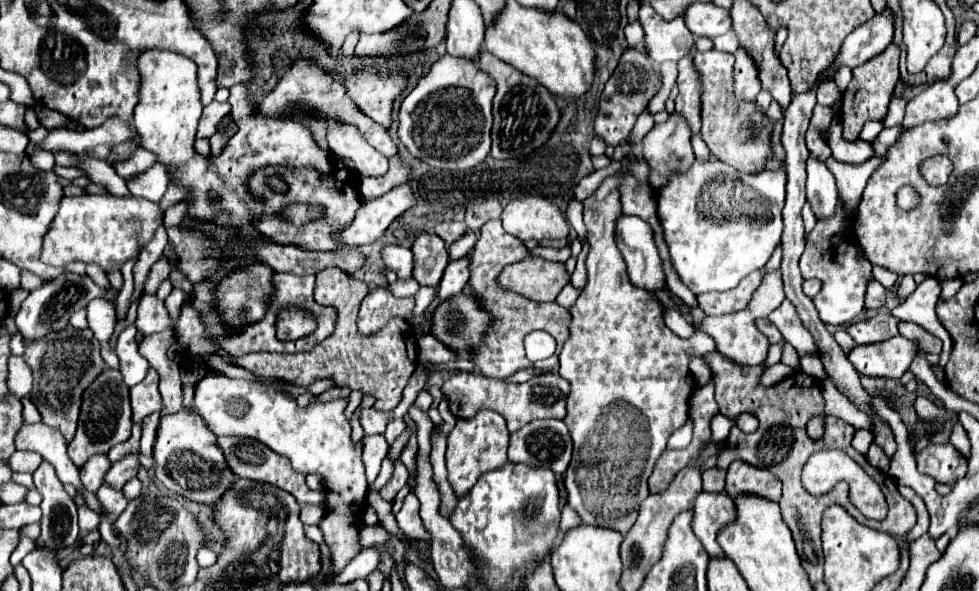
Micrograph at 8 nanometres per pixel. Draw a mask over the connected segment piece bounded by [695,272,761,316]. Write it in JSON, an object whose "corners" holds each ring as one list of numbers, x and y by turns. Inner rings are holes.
{"corners":[[753,272,747,278,743,278,737,288,733,288,729,292,707,292,707,294,699,294,695,298,697,298,699,308,709,316,735,314,737,310,743,310,749,304,749,298,753,296,753,292,757,290,759,284,761,284,761,276,759,276,759,272]]}

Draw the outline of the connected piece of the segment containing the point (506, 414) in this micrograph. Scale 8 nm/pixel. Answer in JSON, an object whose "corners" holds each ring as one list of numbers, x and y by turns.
{"corners":[[475,370,473,374,469,372,453,374,443,384,443,392,449,398,449,410,453,412,455,418,473,418,479,410,493,410,505,418,509,432,513,432,537,418,563,420,565,402,569,396,569,382,565,382,565,378,561,378,559,374,541,374,523,384,513,384,513,382,485,378,481,376,481,372]]}

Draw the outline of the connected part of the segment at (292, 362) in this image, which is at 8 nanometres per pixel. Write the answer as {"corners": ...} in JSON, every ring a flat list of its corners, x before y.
{"corners":[[325,268,317,274,315,284,315,300,317,304,335,306,339,312,339,320,335,332,325,338,313,352,303,354,271,354,257,352,247,354,243,358,235,358,237,366,247,368,257,376,279,376,297,386,309,386,315,380,333,380,335,386,349,386,351,390,359,390,375,398,375,410,391,410,401,400,401,392,407,386,413,370,415,370,415,350,407,350,407,338,411,336,411,328,399,320,399,324,387,324,373,336,363,336,357,330,357,314,359,304,369,292,365,282,351,278,347,272,339,268]]}

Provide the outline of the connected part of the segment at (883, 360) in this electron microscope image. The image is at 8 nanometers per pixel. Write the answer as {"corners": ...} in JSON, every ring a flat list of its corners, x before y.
{"corners":[[893,336,877,344,855,346,849,352,849,362,859,374,869,378,901,378,917,352,919,346,915,342]]}

